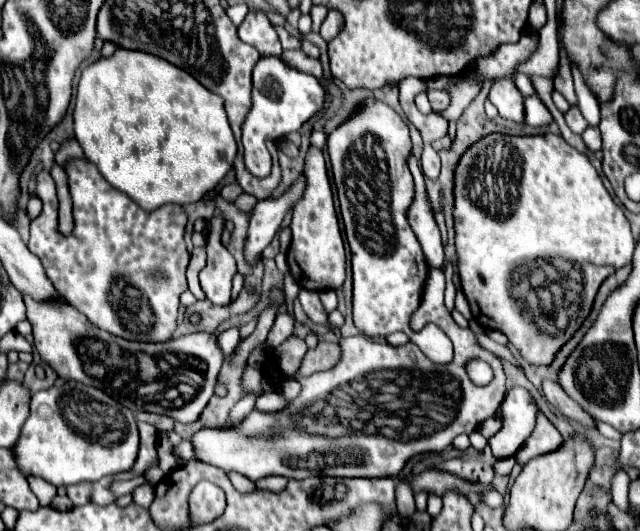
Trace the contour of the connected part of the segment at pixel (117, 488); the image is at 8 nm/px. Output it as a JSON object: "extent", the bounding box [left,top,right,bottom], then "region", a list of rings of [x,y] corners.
{"extent":[110,476,144,498],"region":[[[138,476],[138,478],[134,478],[134,480],[116,480],[116,482],[112,482],[110,484],[110,492],[116,496],[116,498],[120,498],[120,496],[126,496],[126,494],[130,494],[136,486],[140,486],[144,482],[144,476]]]}

